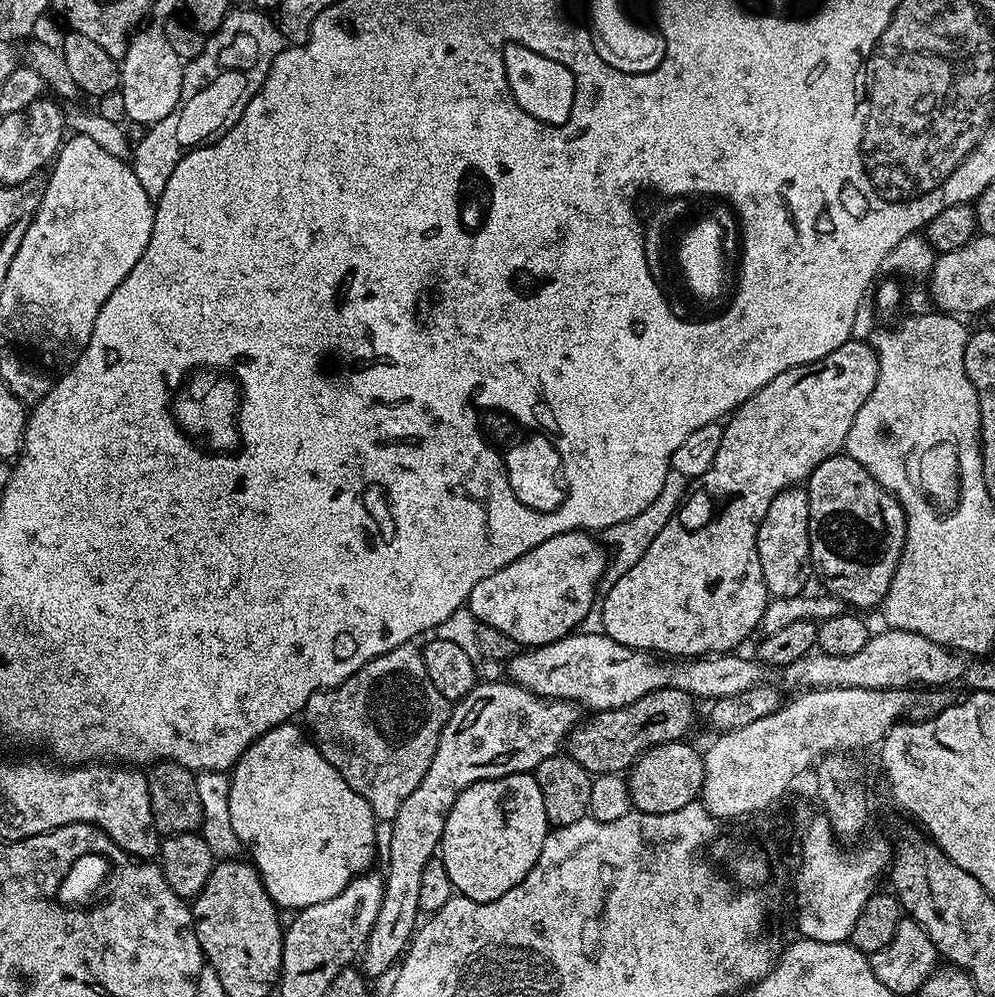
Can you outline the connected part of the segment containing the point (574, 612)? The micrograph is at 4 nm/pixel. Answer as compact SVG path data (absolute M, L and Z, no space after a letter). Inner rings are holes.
M587 530L546 538L542 546L534 546L534 550L522 554L522 558L514 558L510 566L494 570L490 578L482 578L482 582L478 582L474 590L470 590L466 607L481 625L500 630L520 646L539 646L561 640L564 636L573 635L583 625L580 623L587 618L592 602L595 598L597 601L596 587L601 587L608 558L605 545Z

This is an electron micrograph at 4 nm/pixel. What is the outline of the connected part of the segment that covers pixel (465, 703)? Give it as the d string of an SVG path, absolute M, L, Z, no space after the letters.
M477 683L476 688L470 690L470 694L466 694L466 698L459 700L449 711L448 721L434 750L434 758L430 758L430 770L426 770L414 794L410 794L410 798L402 802L398 814L390 821L392 833L388 836L388 872L383 873L382 910L378 910L374 930L370 930L368 941L358 957L359 967L365 977L375 978L393 968L412 943L412 937L418 927L416 916L421 915L418 894L422 883L422 870L426 862L430 862L437 855L450 806L458 802L458 794L462 794L462 790L466 790L474 782L502 778L515 772L532 772L538 762L557 755L565 747L569 734L581 719L581 709L570 700L546 700L514 683L503 683Z

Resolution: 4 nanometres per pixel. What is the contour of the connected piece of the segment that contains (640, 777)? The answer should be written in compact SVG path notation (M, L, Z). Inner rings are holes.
M675 740L646 750L627 773L632 808L646 814L674 814L699 797L704 785L704 757L701 749Z

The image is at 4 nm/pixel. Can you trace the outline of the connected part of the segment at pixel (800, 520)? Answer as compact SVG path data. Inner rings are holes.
M804 486L781 488L773 495L770 510L758 526L756 535L756 559L758 571L772 598L788 599L801 595L810 579L810 506L808 489Z

